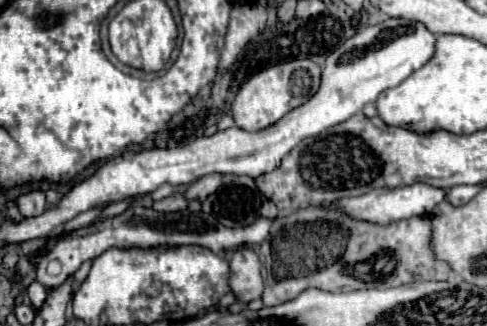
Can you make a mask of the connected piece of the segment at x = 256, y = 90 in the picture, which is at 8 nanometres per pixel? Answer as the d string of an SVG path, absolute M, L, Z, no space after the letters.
M293 59L281 65L273 65L269 69L255 73L251 79L247 79L241 85L231 105L231 115L239 129L245 129L251 133L267 129L269 125L277 123L281 117L285 117L285 113L309 101L309 97L317 93L319 81L321 81L321 69L309 59Z

